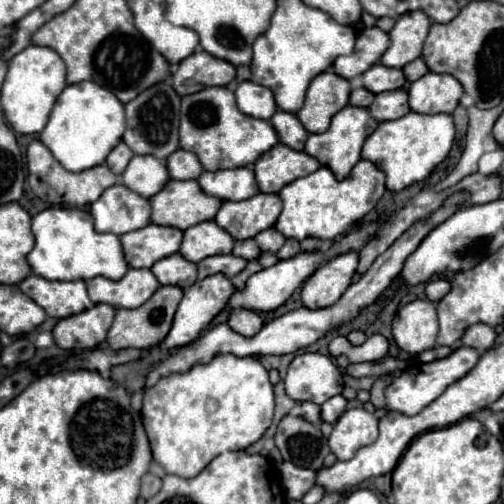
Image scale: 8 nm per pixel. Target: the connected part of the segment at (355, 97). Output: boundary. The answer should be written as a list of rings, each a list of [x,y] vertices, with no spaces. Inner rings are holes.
[[[359,87],[359,89],[353,89],[353,91],[351,91],[349,103],[355,105],[355,107],[369,107],[369,105],[373,103],[373,97],[375,97],[375,95],[373,95],[371,91]]]

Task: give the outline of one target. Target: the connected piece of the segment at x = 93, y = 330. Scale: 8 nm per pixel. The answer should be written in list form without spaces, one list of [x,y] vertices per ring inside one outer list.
[[[103,303],[81,311],[79,315],[65,317],[53,329],[55,343],[65,351],[95,349],[99,343],[105,341],[113,317],[115,309]]]

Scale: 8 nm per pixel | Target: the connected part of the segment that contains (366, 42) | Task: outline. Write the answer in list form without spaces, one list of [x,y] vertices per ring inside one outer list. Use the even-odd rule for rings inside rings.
[[[379,27],[363,29],[357,35],[353,53],[335,59],[333,71],[343,79],[353,79],[363,71],[367,71],[369,67],[373,67],[387,47],[389,47],[389,35],[385,31],[381,31]]]

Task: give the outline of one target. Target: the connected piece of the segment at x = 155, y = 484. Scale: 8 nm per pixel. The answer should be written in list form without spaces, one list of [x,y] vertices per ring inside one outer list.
[[[151,473],[143,475],[143,479],[141,479],[141,497],[151,499],[159,489],[161,489],[161,479],[159,477],[155,477]]]

